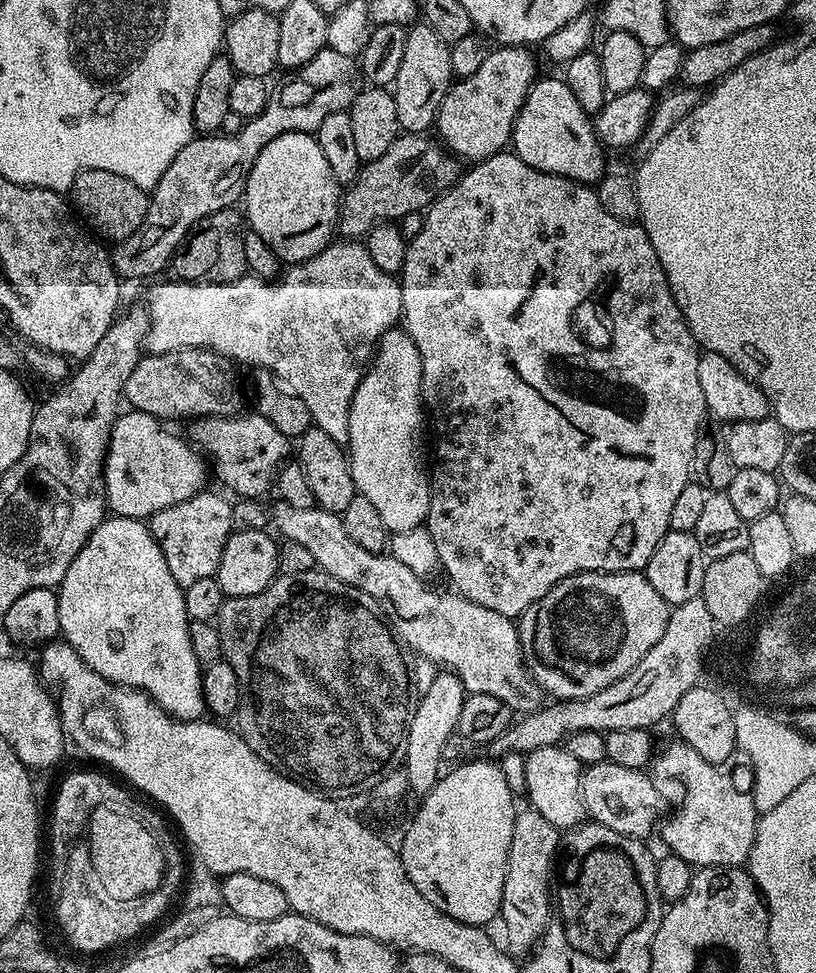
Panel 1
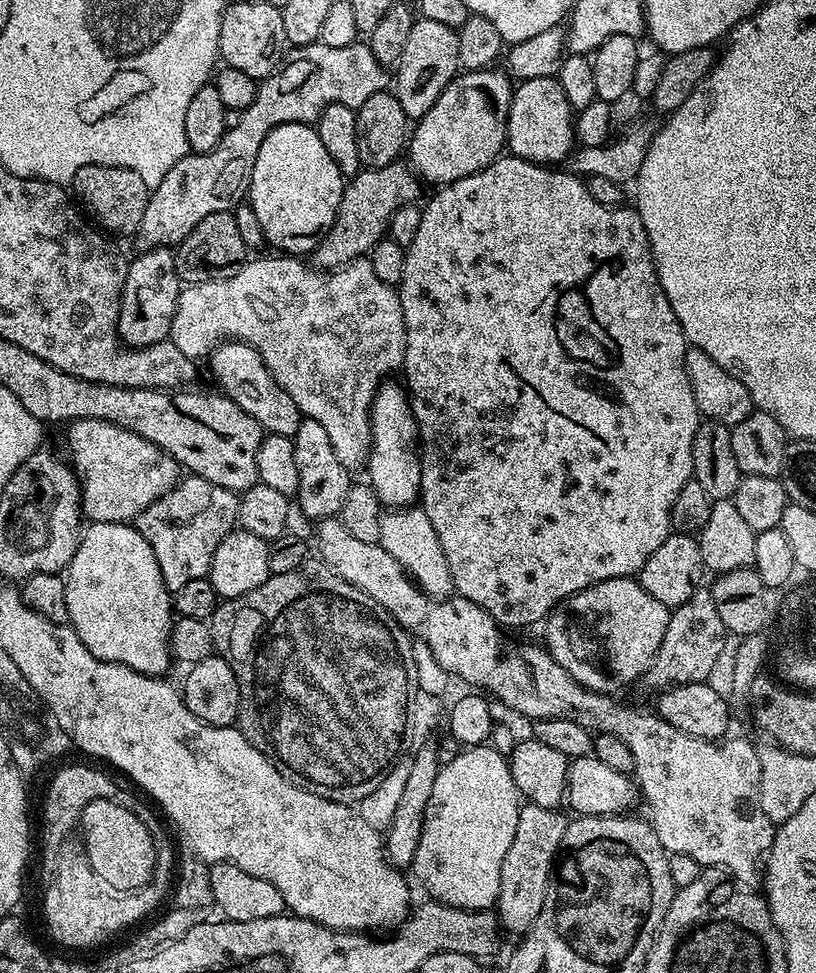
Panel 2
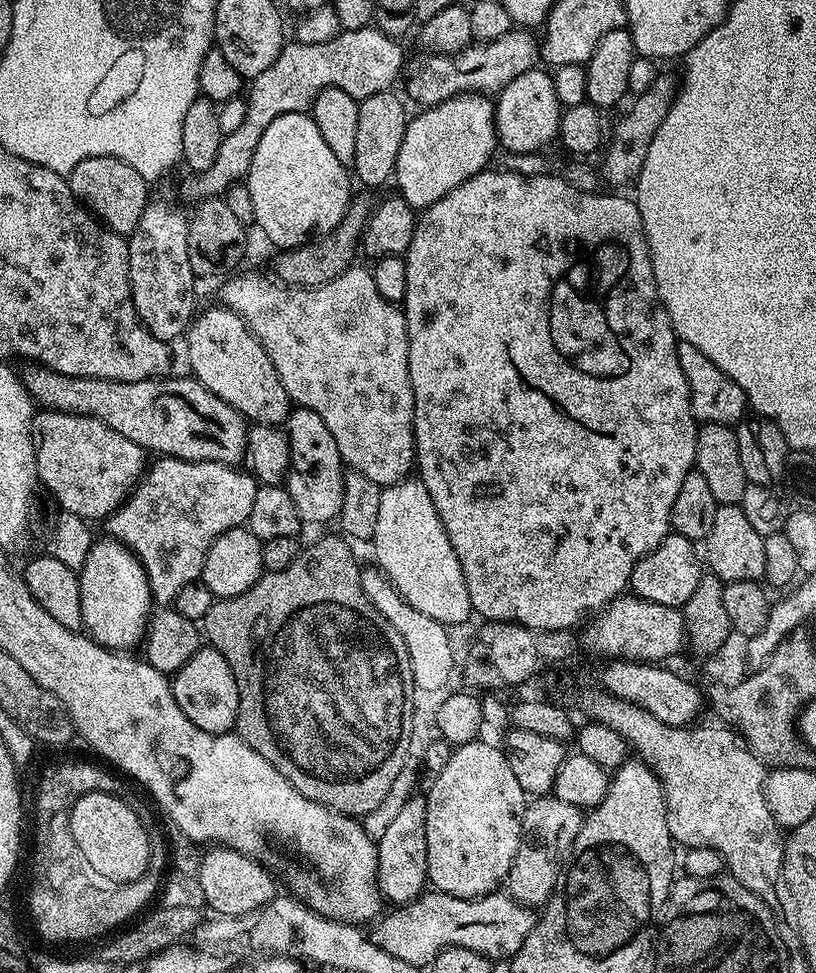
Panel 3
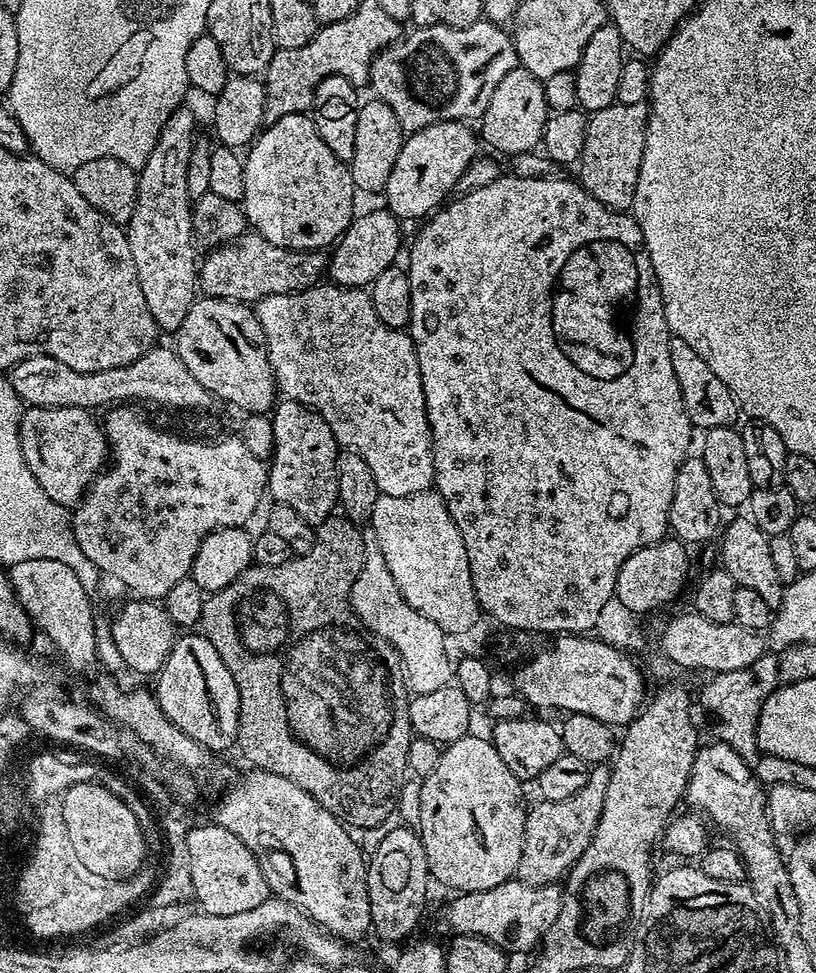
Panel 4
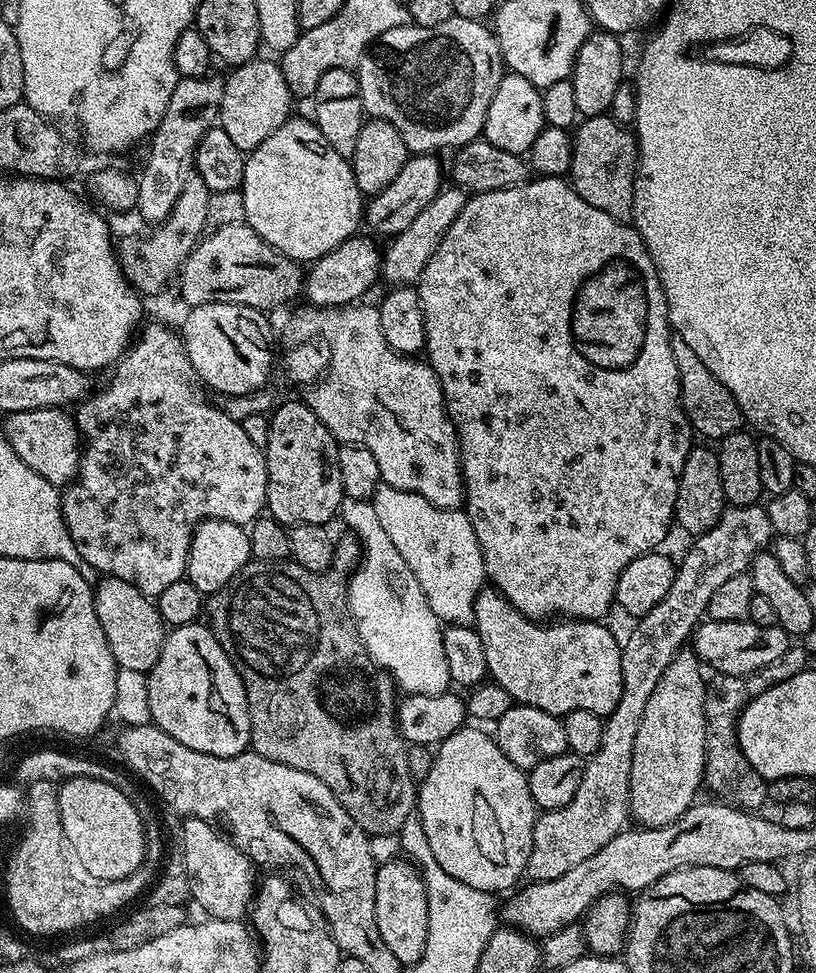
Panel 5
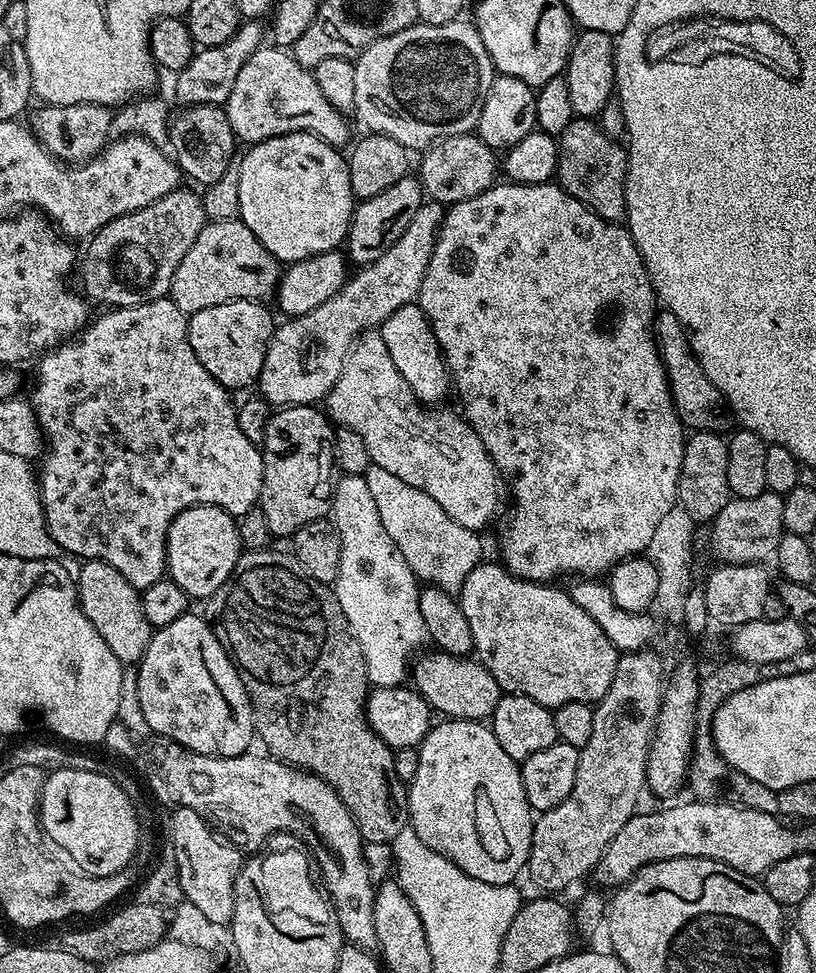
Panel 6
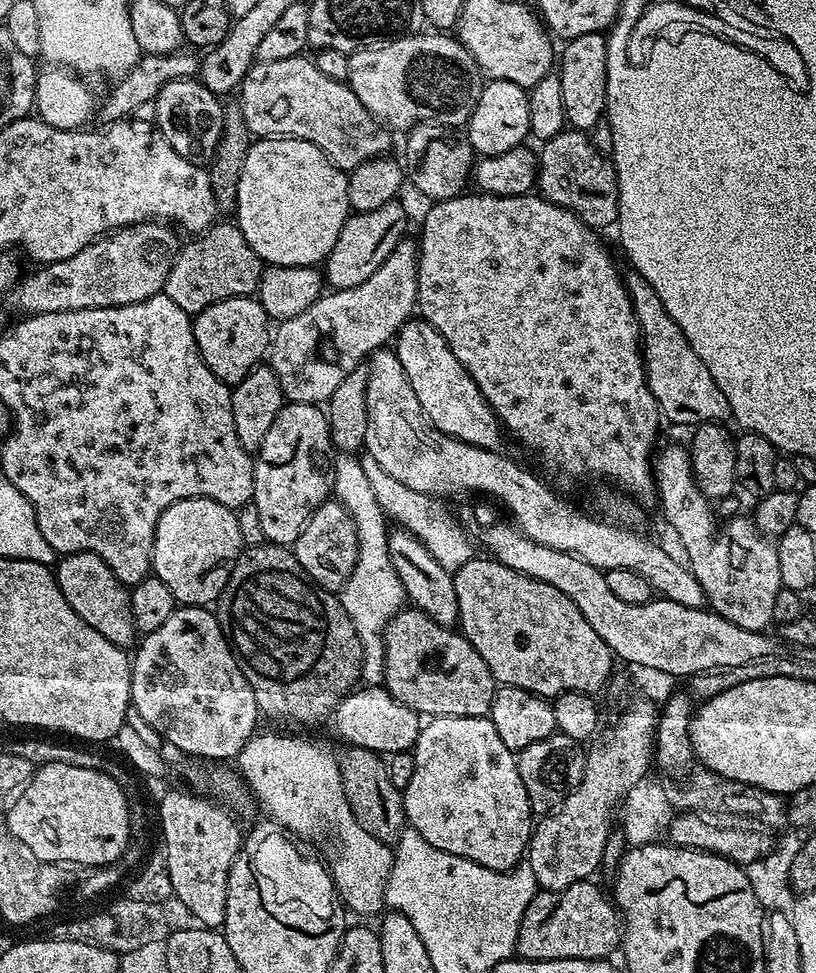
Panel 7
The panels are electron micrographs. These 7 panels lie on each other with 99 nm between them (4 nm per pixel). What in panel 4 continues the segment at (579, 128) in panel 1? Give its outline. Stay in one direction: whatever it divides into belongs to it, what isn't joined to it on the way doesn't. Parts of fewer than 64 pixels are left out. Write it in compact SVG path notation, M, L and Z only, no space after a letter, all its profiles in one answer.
M517 66L506 74L506 78L502 78L502 82L498 82L494 95L490 97L490 106L486 106L479 121L478 132L483 143L485 140L493 148L489 148L493 153L505 152L505 157L511 158L520 152L533 151L543 141L549 115L543 83L525 68Z

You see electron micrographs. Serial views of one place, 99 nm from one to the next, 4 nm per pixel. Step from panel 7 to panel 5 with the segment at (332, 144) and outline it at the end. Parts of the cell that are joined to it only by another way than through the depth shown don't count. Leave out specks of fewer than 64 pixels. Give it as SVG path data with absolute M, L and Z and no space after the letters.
M253 58L245 64L237 64L224 80L222 90L222 106L218 117L218 126L226 130L226 134L244 153L254 151L278 126L282 126L293 115L292 100L294 93L292 87L286 82L279 63L273 60L260 60Z

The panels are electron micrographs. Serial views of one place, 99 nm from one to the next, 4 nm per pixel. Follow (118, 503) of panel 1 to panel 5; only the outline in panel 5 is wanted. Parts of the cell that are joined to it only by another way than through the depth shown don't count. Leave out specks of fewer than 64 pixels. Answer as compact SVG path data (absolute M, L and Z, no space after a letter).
M58 408L9 412L3 417L2 424L2 431L10 446L14 446L14 454L18 454L18 458L22 458L30 470L42 474L46 482L57 486L67 485L80 471L82 437L76 428L75 419L66 413Z

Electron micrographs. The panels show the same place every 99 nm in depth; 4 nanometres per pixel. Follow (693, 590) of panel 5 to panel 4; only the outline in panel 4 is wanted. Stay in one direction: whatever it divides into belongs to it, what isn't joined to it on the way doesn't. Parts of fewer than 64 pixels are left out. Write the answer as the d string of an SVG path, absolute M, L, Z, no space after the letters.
M596 766L589 771L588 784L582 790L561 800L541 799L527 809L528 817L524 823L524 845L522 858L518 862L516 876L522 882L542 886L557 883L567 877L578 858L590 846L598 820L602 818L602 808L606 802L606 790L610 786L611 771L604 766Z

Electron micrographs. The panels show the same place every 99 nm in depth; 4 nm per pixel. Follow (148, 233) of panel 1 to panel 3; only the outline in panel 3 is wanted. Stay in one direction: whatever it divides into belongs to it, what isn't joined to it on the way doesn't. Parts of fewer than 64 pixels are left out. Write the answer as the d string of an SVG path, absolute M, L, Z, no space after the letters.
M375 26L349 32L341 30L330 42L321 44L285 43L284 49L278 58L274 58L274 62L270 62L268 69L251 77L246 88L246 122L242 122L238 130L225 135L224 141L218 146L218 158L214 158L214 166L187 177L189 180L185 182L184 188L189 198L192 202L220 198L232 185L241 183L248 175L250 162L254 162L254 150L258 150L258 142L262 142L266 126L270 126L274 118L282 118L282 114L308 112L314 98L318 98L324 88L346 90L346 94L350 94L357 102L372 94L389 91L399 76L401 79L406 68L404 48L400 44L403 43L399 39L388 36Z

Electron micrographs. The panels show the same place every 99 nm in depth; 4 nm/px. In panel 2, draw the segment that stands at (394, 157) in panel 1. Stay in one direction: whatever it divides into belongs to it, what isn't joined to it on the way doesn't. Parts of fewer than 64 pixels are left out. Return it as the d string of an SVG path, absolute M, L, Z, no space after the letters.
M395 162L381 168L365 167L345 183L334 226L330 226L320 245L310 254L311 263L317 269L343 268L353 260L367 257L374 245L385 239L392 215L400 207L413 203L422 187L411 167L407 163L402 163L404 162Z

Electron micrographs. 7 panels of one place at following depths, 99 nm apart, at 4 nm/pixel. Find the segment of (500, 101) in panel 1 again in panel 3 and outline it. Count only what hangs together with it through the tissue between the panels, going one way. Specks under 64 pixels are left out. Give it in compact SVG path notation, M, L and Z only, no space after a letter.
M463 92L440 104L425 107L416 117L407 121L405 137L398 149L397 164L394 173L395 191L415 210L430 207L438 198L450 194L454 186L462 186L470 178L489 167L488 159L498 152L496 138L496 109L493 101L487 95L478 92Z

